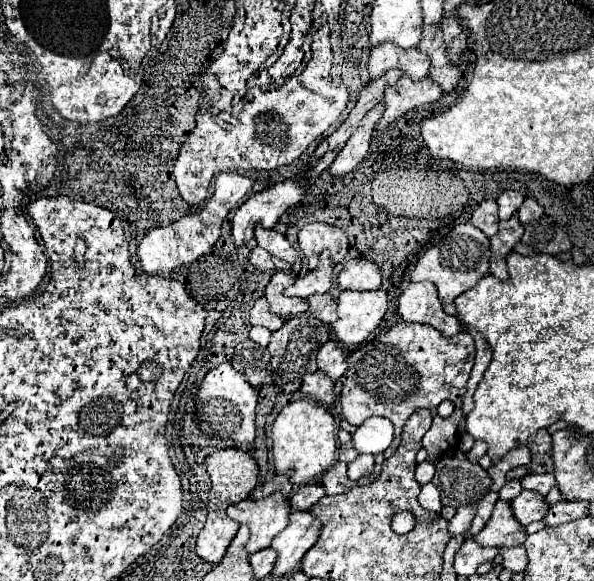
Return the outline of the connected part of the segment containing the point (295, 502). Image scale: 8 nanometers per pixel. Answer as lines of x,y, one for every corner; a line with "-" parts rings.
312,483
312,485
302,485
290,499
290,507
296,511
308,511
320,497
324,497
324,487
320,483

